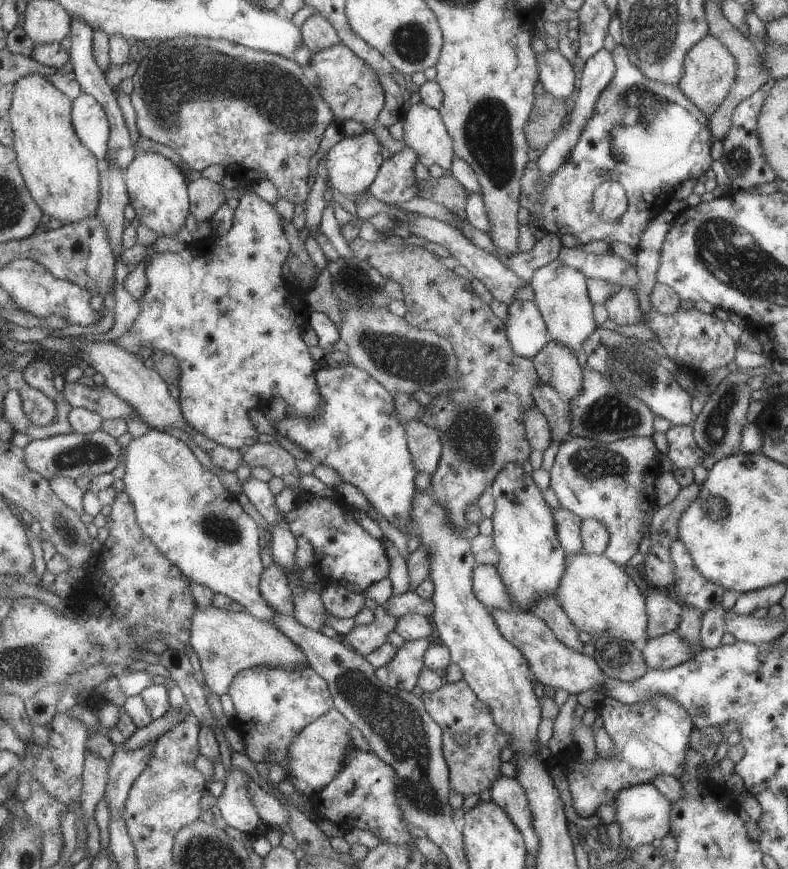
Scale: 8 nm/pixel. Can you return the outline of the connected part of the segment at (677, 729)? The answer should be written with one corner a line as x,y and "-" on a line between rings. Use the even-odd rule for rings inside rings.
653,696
649,700
643,700
639,704
625,705
620,701
615,701
610,697
598,697
597,715
603,721
603,729
613,740
613,754
611,756
595,756
595,760
586,764
581,758
574,762
564,760
564,775
571,793
570,805
575,813
585,819
593,816
600,805
612,807
615,796
621,792
621,788
637,786
637,784
649,784
655,776
685,776
685,754
689,750
689,733
692,726
687,712
675,702
669,700
667,696

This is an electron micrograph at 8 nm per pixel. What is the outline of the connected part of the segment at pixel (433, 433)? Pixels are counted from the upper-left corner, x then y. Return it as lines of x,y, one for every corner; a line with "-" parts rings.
397,417
397,420
405,430
407,449
414,470
424,474
435,472
441,455
441,432
421,424
417,419
405,422

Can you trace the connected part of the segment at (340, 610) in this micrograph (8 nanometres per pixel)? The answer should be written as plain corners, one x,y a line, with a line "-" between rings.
337,582
327,583
320,593
323,608
339,619
353,618
364,607
363,593
351,592

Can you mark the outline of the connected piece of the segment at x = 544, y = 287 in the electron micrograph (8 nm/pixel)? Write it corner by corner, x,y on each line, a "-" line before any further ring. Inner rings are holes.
556,259
542,268
537,268
529,280
529,286
534,293
533,303
545,324
548,338
563,344
573,354
581,350
583,340
597,328
592,316
593,306
587,295
585,278
575,268
564,266

